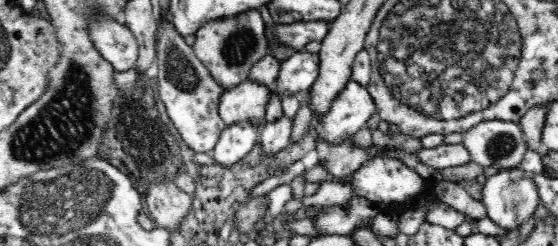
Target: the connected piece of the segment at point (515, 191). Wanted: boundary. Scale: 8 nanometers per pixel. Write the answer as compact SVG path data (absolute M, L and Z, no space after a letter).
M512 169L501 171L486 180L480 202L488 218L504 230L514 230L535 212L540 201L531 174Z

